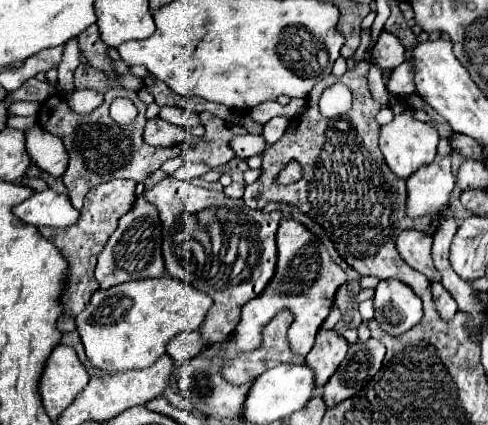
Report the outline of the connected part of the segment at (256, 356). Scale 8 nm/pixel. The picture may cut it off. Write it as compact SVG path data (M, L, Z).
M289 312L277 314L263 330L263 336L265 336L263 346L259 350L253 350L253 352L247 352L245 356L235 358L225 368L225 378L233 384L243 384L277 364L283 364L283 362L301 364L303 358L295 356L287 342L287 328L291 322L293 322L293 316Z

